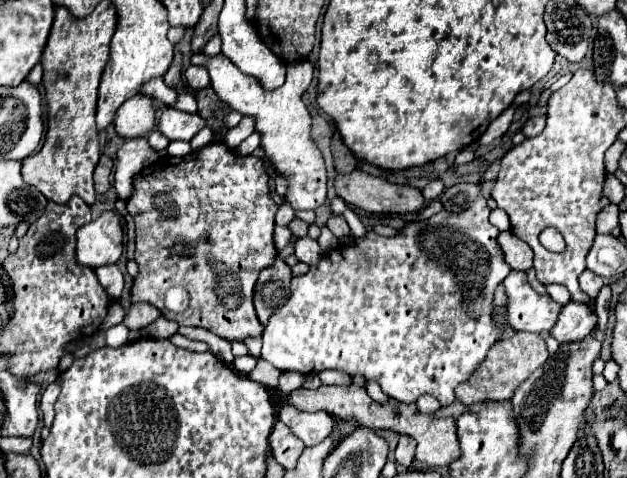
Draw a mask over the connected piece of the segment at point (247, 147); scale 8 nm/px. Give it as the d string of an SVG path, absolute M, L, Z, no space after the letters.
M252 133L252 135L246 137L246 139L244 139L244 141L242 141L234 151L242 157L242 155L250 155L258 145L260 145L260 137L258 137L256 133Z

